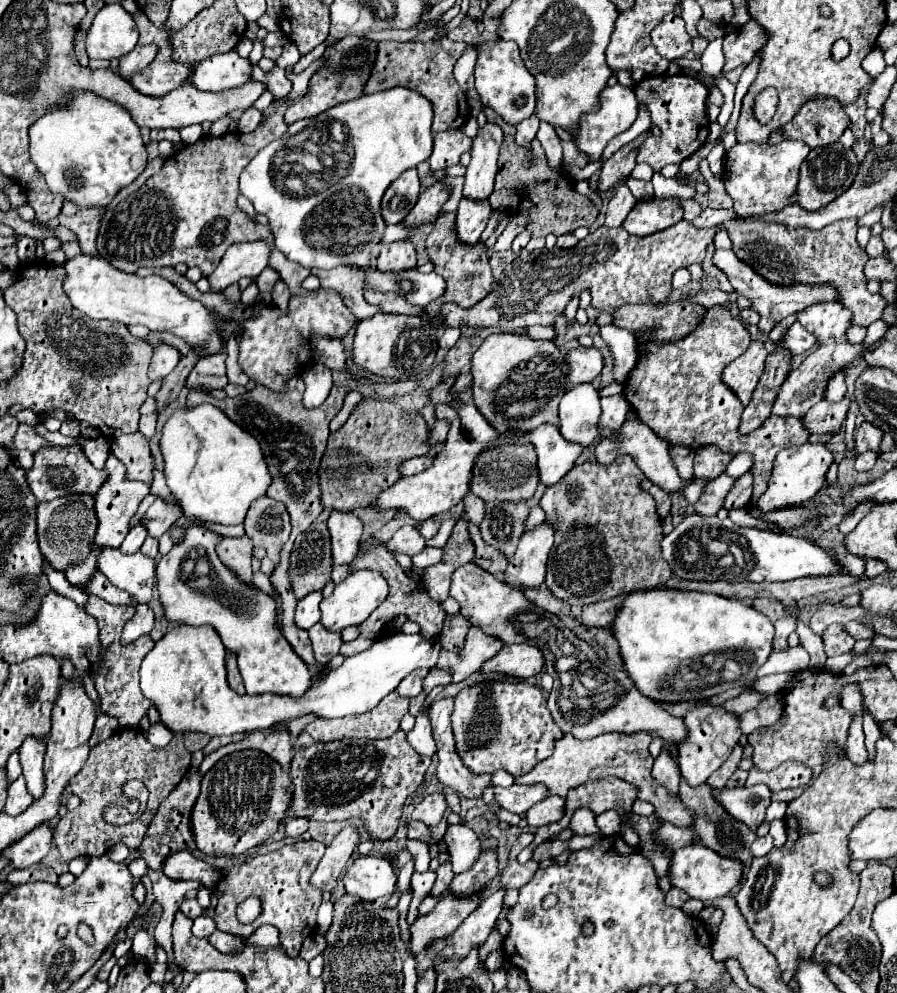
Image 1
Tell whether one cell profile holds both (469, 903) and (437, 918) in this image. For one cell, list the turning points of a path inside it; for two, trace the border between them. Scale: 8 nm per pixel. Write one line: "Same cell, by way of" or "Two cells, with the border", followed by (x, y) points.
Same cell, by way of (453, 908)

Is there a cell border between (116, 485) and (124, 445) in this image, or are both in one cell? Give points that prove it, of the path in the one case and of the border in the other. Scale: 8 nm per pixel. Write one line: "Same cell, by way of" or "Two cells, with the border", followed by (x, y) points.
Two cells, with the border (112, 453), (126, 466), (128, 479), (130, 479), (131, 481), (143, 481), (144, 483), (150, 484)

